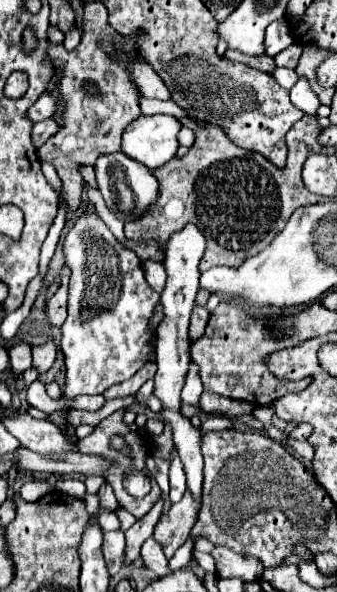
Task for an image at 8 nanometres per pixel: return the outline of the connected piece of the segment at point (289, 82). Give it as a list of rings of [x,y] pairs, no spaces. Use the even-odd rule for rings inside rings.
[[[285,67],[276,68],[272,75],[277,83],[287,90],[290,90],[298,80],[296,71]]]

